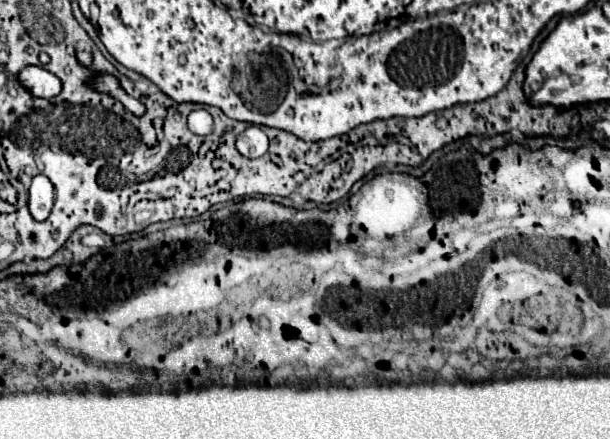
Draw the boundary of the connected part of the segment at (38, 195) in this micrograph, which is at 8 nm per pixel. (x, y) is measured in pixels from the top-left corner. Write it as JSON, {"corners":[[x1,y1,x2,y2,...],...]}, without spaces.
{"corners":[[36,175,30,187,30,213,36,221,46,221,52,211,54,187,44,175]]}

